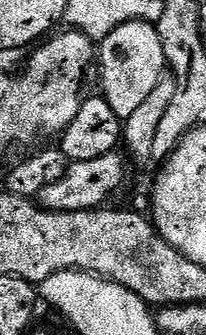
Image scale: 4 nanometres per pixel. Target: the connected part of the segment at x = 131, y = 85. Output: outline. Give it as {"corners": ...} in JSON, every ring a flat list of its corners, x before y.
{"corners":[[131,20,127,24,119,24,119,28,115,28,105,38,100,39,99,74,100,70,100,93,107,100,107,104,111,104,115,116,119,116,122,120,130,118,142,106,143,100,147,100,147,95,155,89,155,84,159,84,161,75,167,70,163,56,163,44,159,40,156,25,151,22]]}

